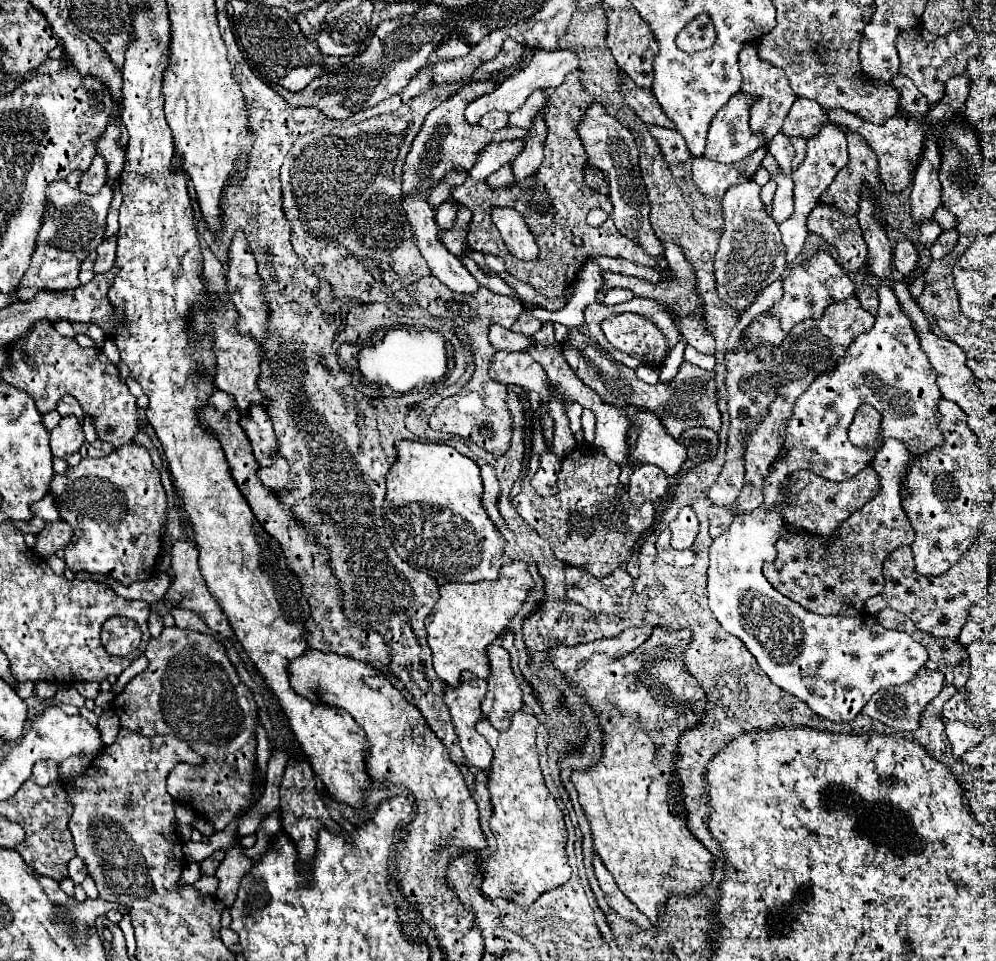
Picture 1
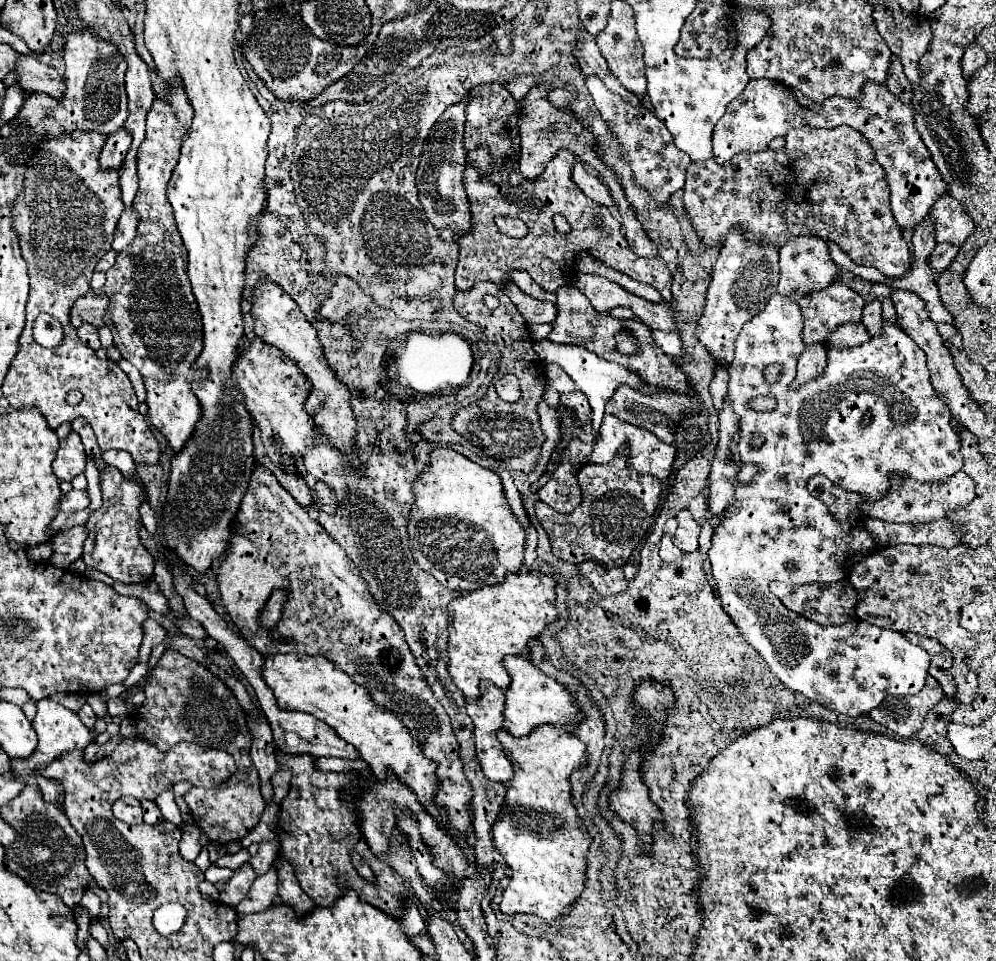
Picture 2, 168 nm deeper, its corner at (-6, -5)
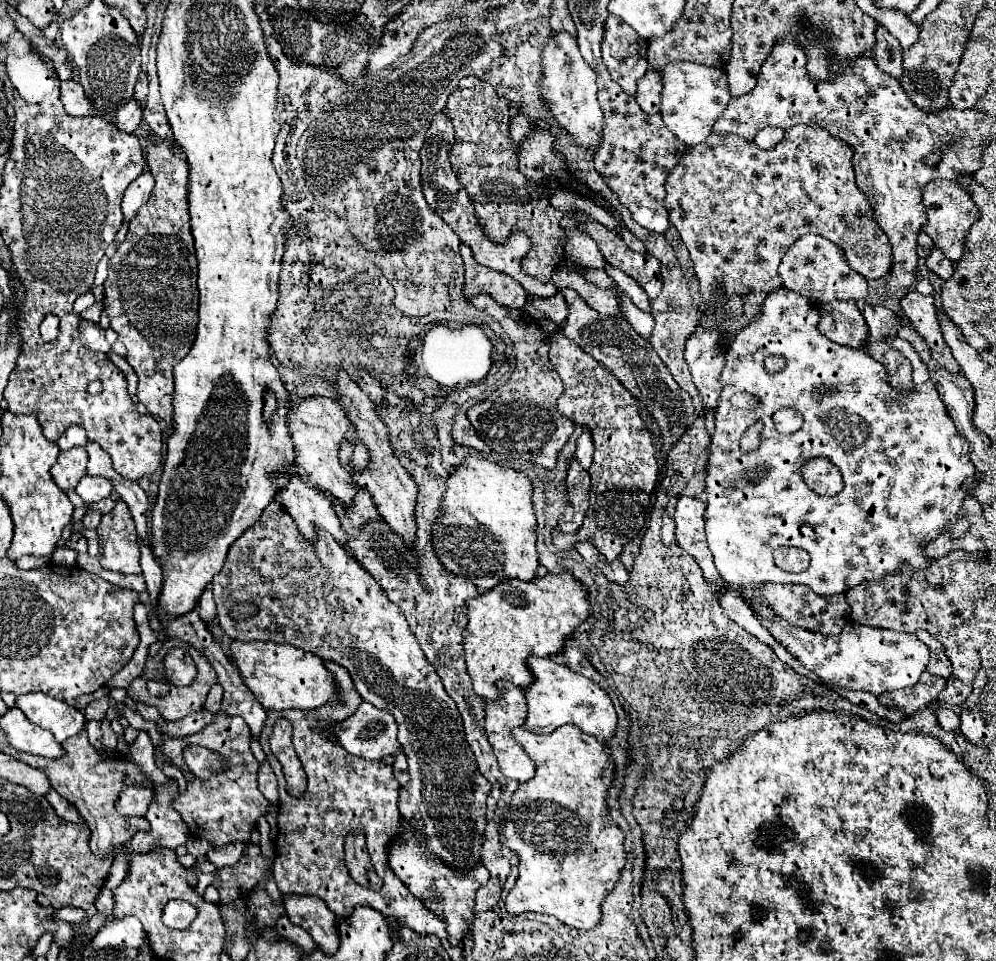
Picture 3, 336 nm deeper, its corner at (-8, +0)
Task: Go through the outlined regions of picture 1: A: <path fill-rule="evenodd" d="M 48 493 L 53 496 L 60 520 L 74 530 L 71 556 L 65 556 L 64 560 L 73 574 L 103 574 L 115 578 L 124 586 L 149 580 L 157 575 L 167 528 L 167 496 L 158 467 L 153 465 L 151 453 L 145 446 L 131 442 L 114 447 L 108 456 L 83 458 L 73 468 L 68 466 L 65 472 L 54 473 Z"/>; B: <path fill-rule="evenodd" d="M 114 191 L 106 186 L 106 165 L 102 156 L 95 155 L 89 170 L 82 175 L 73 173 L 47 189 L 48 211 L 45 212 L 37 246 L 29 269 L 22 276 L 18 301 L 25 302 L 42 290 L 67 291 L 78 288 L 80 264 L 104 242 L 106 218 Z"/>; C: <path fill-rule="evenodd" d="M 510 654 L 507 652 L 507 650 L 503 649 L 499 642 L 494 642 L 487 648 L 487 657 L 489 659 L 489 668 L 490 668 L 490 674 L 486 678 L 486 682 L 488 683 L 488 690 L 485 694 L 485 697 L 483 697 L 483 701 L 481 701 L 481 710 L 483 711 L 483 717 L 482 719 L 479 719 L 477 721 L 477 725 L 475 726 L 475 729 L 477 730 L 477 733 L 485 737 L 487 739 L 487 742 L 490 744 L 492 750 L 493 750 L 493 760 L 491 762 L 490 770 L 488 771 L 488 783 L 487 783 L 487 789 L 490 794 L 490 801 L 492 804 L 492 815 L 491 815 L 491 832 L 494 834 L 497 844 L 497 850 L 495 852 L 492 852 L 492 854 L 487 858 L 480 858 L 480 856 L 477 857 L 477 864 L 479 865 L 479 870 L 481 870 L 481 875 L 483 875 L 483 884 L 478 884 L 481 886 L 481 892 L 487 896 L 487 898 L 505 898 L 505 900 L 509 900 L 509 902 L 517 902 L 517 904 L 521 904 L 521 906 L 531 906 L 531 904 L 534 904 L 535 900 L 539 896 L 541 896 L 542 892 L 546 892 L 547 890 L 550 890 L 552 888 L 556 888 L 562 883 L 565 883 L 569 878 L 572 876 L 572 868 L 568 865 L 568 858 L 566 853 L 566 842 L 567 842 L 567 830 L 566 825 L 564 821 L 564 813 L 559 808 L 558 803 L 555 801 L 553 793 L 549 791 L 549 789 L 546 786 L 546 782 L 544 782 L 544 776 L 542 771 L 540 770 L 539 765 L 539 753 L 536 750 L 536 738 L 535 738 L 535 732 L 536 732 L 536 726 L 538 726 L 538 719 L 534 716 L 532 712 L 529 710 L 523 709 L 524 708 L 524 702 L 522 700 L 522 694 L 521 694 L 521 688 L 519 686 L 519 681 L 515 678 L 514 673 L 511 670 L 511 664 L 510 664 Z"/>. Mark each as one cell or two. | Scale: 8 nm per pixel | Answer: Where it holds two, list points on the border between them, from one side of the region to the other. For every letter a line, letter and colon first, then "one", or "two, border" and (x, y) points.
A: one
B: two, border (80, 175), (77, 188), (83, 194), (94, 195), (105, 184)
C: two, border (522, 709), (519, 708), (512, 715), (505, 729), (493, 726), (483, 715)

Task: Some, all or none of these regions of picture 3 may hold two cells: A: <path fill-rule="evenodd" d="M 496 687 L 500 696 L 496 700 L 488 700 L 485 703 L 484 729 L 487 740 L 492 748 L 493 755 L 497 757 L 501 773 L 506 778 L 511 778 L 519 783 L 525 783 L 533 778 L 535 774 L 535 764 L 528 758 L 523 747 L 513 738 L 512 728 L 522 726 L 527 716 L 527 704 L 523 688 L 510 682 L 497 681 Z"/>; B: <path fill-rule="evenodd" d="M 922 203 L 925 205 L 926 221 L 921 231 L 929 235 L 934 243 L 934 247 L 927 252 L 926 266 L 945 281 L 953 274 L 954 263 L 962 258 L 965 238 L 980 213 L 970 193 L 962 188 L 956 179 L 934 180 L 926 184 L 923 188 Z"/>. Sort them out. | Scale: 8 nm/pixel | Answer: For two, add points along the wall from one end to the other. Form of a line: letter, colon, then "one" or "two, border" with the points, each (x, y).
A: one
B: two, border (934, 247), (938, 247), (954, 262)

